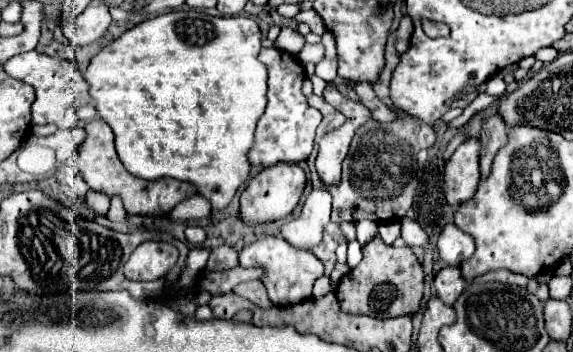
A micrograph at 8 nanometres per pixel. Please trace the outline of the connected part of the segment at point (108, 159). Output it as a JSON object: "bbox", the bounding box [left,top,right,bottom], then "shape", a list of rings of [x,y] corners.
{"bbox":[74,120,196,216],"shape":[[[92,120],[84,126],[84,130],[86,130],[86,140],[80,144],[74,156],[74,164],[78,166],[78,170],[82,172],[82,178],[92,190],[104,192],[108,196],[120,196],[128,214],[140,214],[140,216],[160,216],[160,212],[170,214],[178,202],[192,198],[196,194],[196,186],[188,182],[176,182],[170,178],[144,182],[128,174],[128,170],[124,170],[122,162],[118,160],[118,154],[114,150],[114,134],[106,122]]]}

